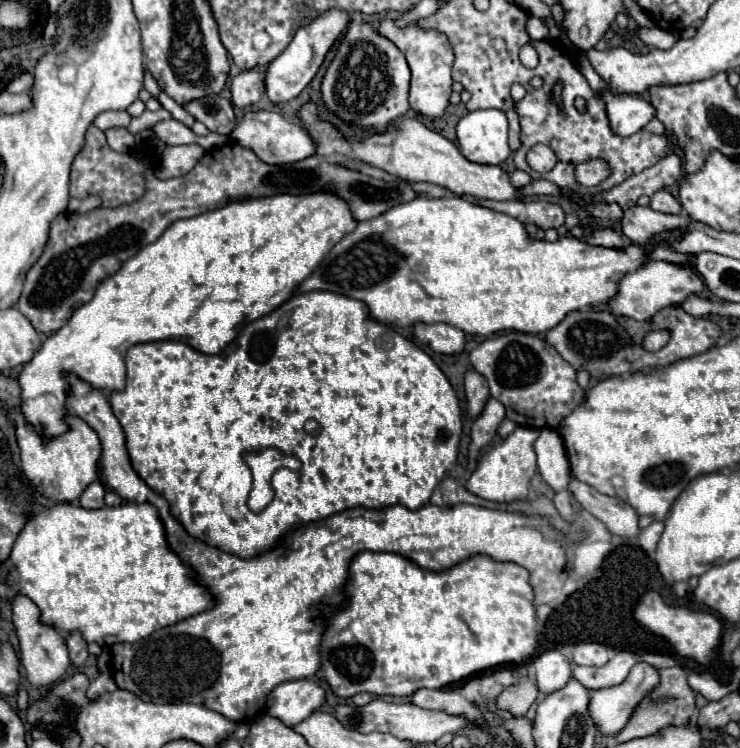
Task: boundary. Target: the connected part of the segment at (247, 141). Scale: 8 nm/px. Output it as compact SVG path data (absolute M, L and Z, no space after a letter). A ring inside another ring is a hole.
M247 111L245 117L237 123L237 127L231 133L231 139L239 143L241 147L251 149L261 161L269 165L283 165L283 163L295 163L315 153L315 143L309 139L307 131L299 123L291 123L283 119L275 111Z

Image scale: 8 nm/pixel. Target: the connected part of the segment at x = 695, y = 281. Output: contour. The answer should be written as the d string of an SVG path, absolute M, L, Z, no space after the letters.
M649 259L641 269L637 269L635 273L627 273L619 281L619 291L609 301L609 309L615 315L625 315L625 317L633 317L637 321L645 321L645 319L651 319L663 307L681 305L689 295L699 295L703 289L705 289L703 279L699 277L699 273L693 267Z

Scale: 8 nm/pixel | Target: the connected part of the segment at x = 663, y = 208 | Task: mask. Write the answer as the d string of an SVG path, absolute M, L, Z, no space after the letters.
M657 191L657 193L653 193L649 207L653 211L661 211L661 213L675 213L675 215L681 213L679 201L669 191Z

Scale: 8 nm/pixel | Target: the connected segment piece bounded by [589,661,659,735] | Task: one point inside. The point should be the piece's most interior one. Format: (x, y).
(610, 708)

